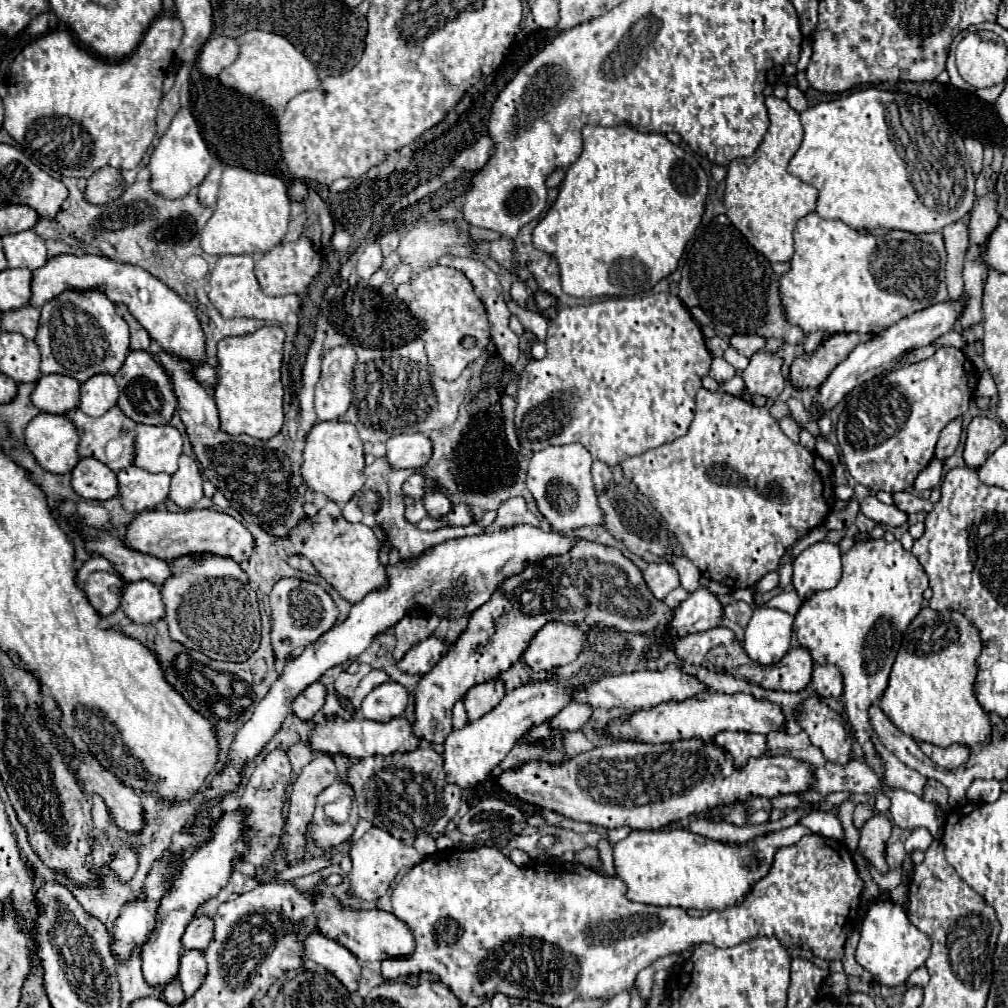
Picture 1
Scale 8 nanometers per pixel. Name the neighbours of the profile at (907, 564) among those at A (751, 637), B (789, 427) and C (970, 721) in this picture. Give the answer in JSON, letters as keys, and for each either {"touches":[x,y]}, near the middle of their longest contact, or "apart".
{"A":{"touches":[793,628]},"B":"apart","C":{"touches":[897,653]}}

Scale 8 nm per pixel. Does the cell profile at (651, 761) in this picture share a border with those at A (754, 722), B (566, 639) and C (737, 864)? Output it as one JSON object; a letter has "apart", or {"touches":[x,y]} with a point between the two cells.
{"A":{"touches":[676,741]},"B":"apart","C":{"touches":[647,830]}}

